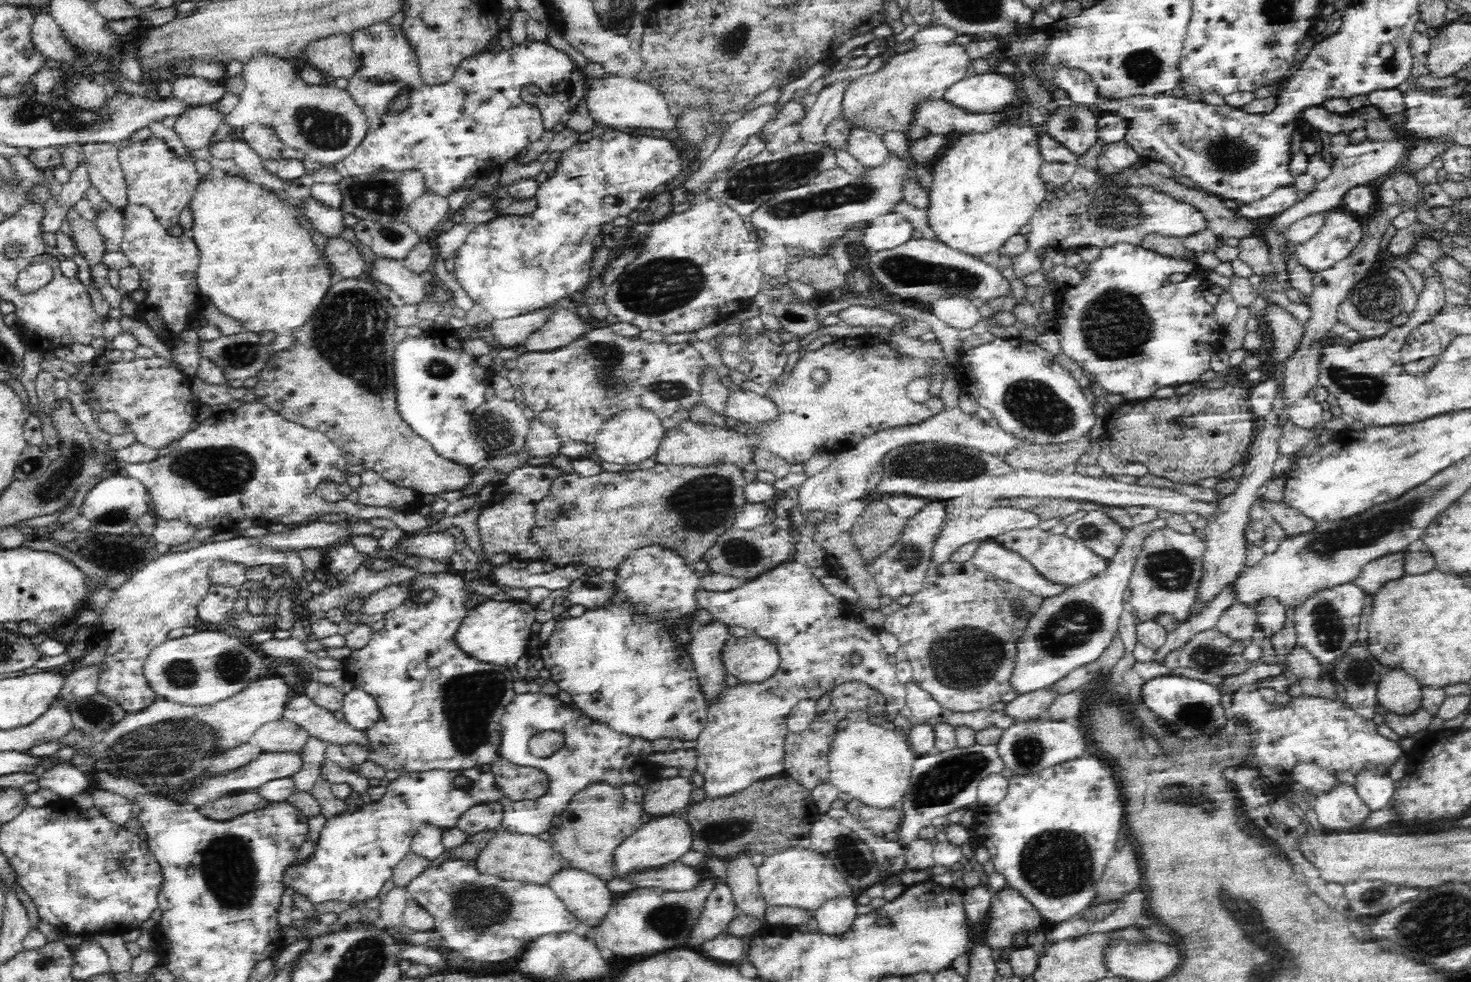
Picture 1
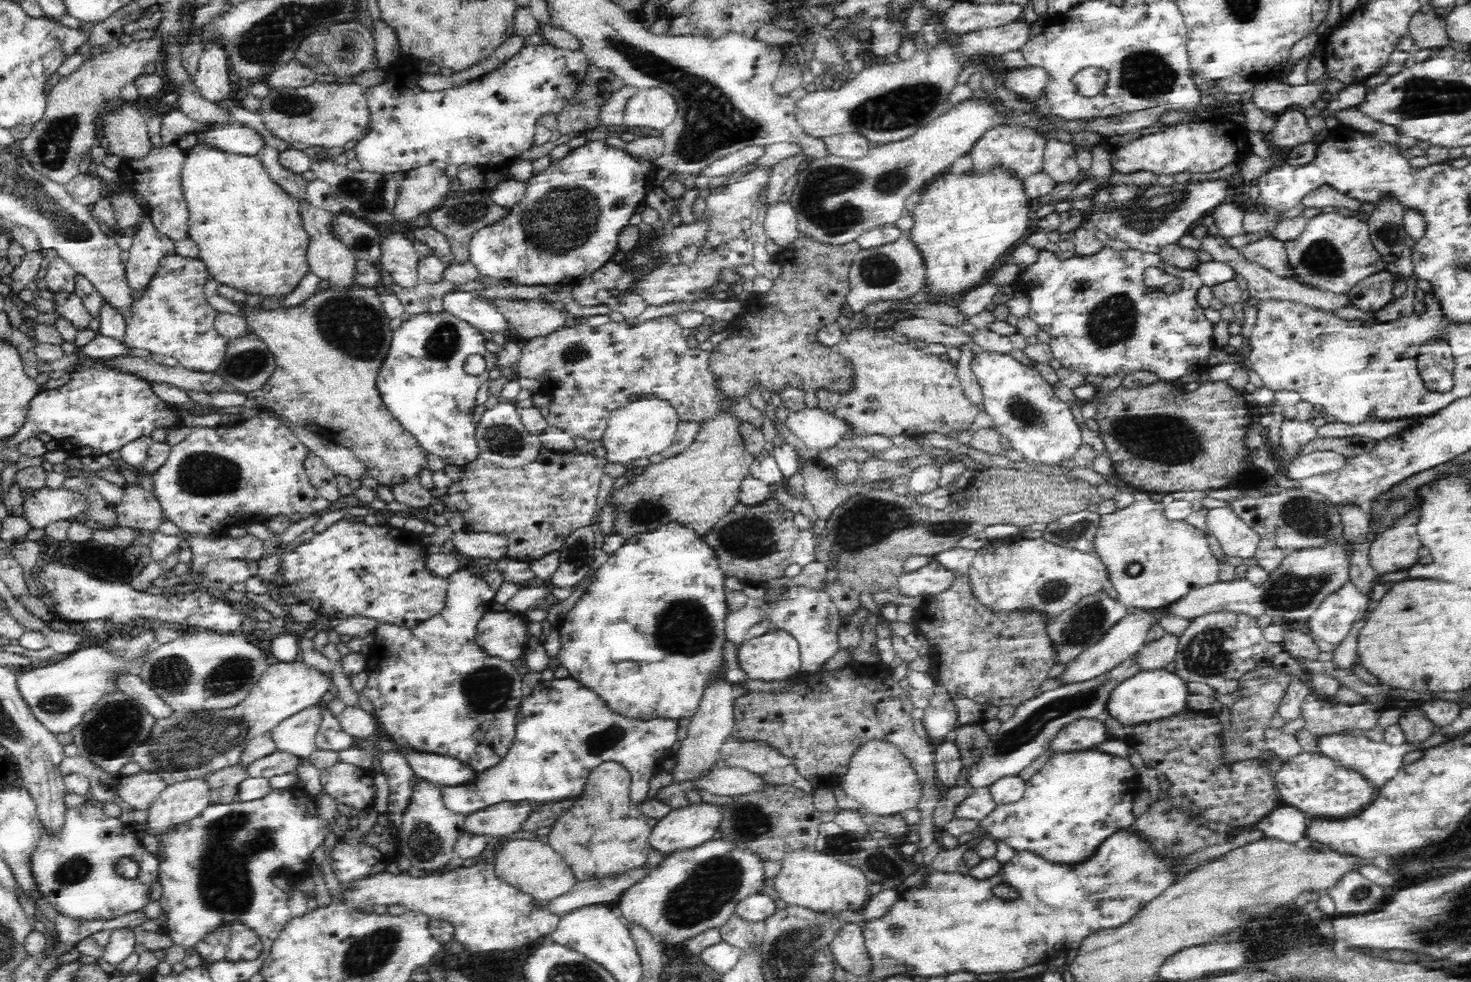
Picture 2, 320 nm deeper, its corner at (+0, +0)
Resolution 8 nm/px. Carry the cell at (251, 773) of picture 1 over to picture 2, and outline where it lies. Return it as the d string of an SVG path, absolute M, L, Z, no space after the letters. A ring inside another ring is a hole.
M199 778L167 785L152 802L146 822L146 833L160 836L160 832L188 822L210 806L208 779Z

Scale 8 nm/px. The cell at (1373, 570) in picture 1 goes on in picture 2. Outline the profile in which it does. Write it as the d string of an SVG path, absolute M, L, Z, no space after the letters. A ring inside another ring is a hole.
M1414 508L1394 528L1382 532L1382 536L1371 542L1369 563L1380 577L1390 572L1406 570L1418 562L1418 548L1422 546L1417 537L1420 513L1420 508Z

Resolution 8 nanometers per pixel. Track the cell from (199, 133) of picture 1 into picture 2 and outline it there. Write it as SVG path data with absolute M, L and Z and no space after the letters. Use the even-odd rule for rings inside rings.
M217 46L205 48L199 58L193 80L198 94L214 104L226 100L231 88L228 79L229 69L226 51Z

